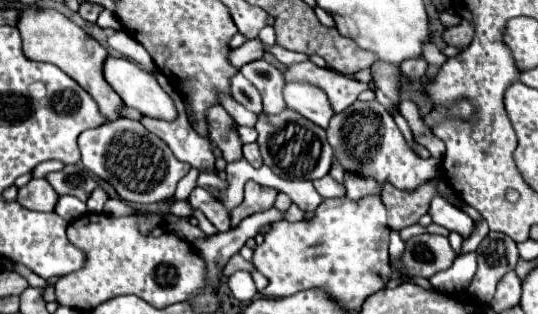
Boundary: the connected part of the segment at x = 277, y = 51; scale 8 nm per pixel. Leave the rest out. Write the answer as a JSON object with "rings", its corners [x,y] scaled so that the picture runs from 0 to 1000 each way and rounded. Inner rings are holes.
{"rings":[[[504,146],[500,153],[500,166],[522,197],[522,204],[548,204],[548,197],[563,197],[563,191],[571,191],[574,178],[571,172],[556,172],[556,166],[541,166],[541,159],[530,159],[530,153],[522,153],[522,146]]]}

